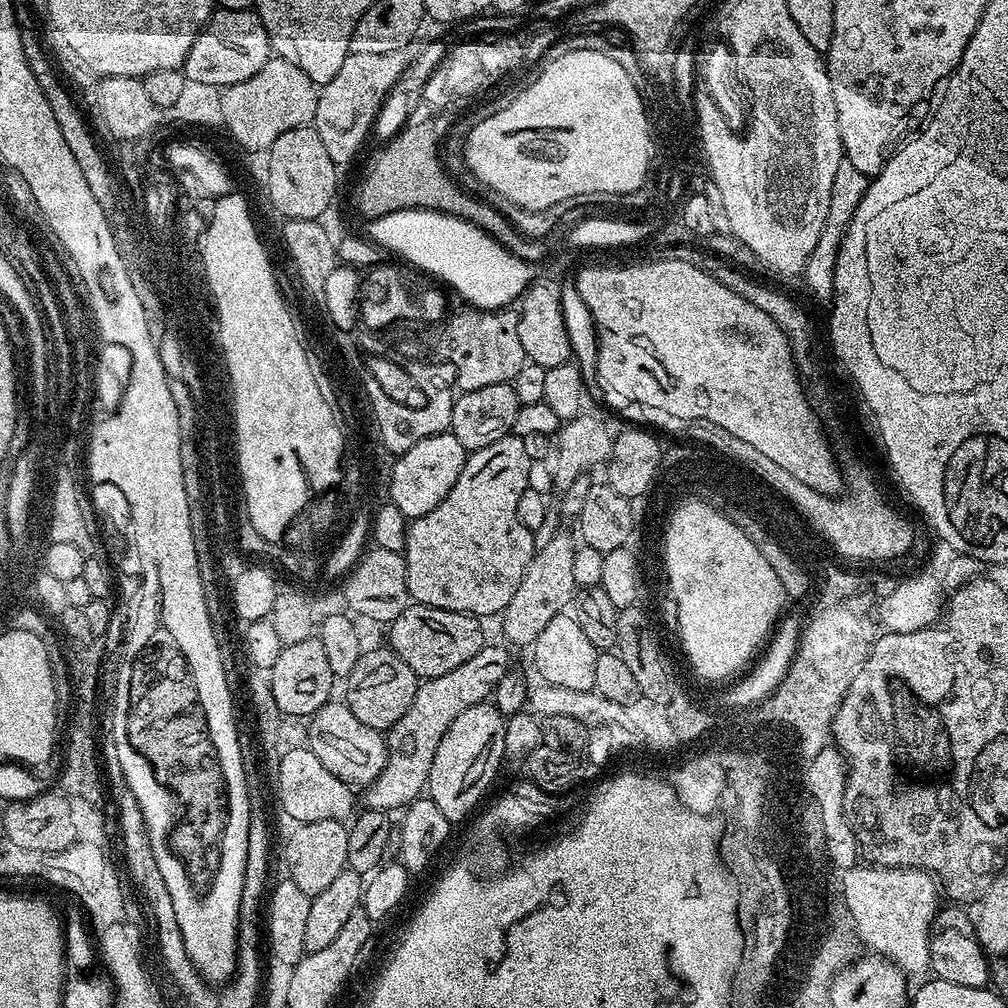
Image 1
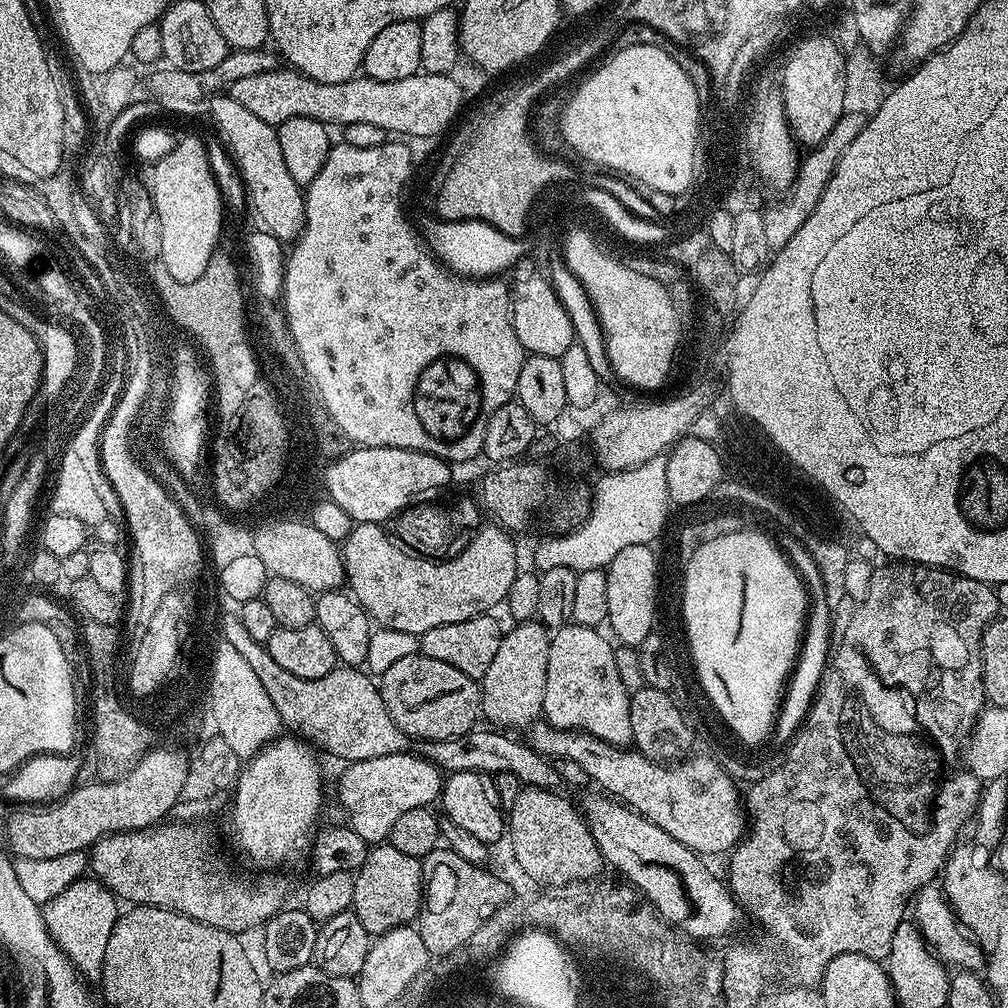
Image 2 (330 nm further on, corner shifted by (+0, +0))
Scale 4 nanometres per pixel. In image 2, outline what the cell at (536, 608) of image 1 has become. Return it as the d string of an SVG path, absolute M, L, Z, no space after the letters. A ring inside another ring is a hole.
M535 619L517 623L516 628L512 628L503 633L500 637L498 654L494 654L490 666L486 669L486 674L479 677L480 685L480 711L483 719L488 719L489 725L500 730L512 730L519 724L525 726L541 719L544 710L544 695L546 694L546 662L550 658L550 642L552 637L549 629L544 624Z

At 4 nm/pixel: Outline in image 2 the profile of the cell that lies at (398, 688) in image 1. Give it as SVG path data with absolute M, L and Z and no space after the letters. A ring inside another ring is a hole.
M423 654L400 656L378 676L378 687L390 718L413 741L456 739L477 727L481 715L480 685L473 677Z

